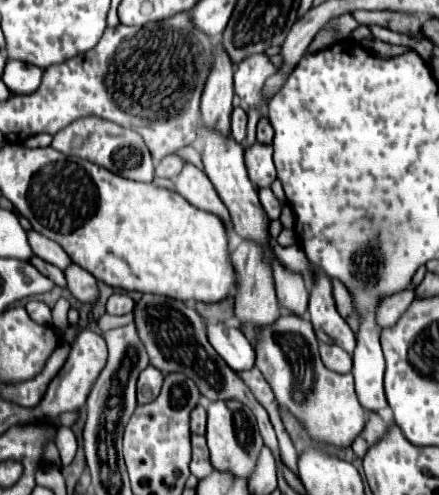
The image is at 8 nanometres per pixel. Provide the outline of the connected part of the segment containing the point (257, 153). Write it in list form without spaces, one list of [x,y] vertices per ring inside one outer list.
[[[252,144],[244,148],[246,170],[256,188],[268,188],[276,180],[276,170],[272,162],[272,146]]]

